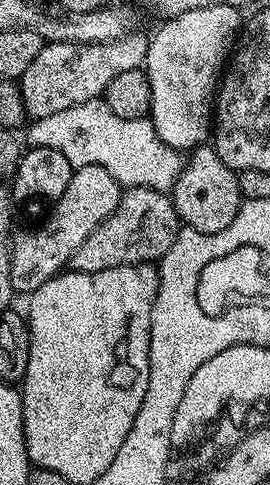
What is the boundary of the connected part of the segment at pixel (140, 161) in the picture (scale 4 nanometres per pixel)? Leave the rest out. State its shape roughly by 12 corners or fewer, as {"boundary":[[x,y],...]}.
{"boundary":[[103,98],[35,118],[30,147],[169,192],[181,154]]}

